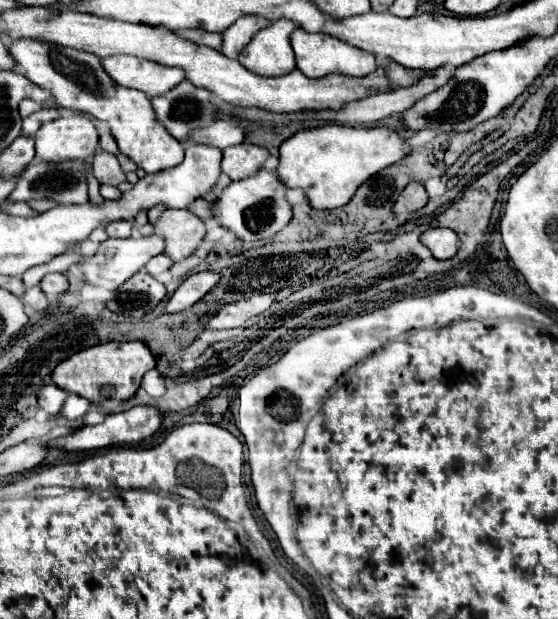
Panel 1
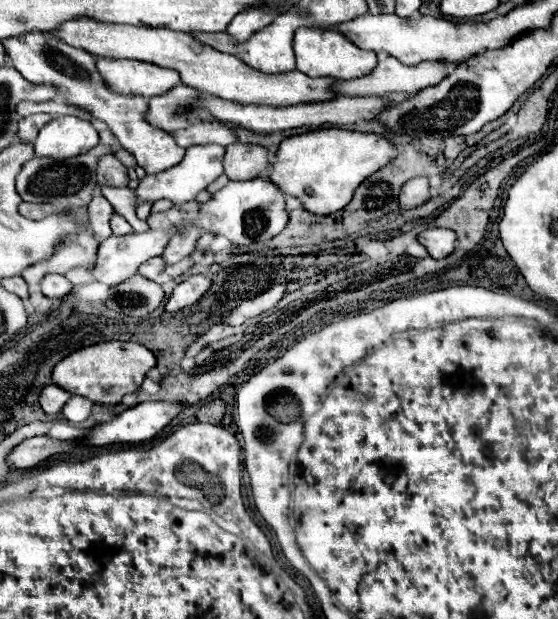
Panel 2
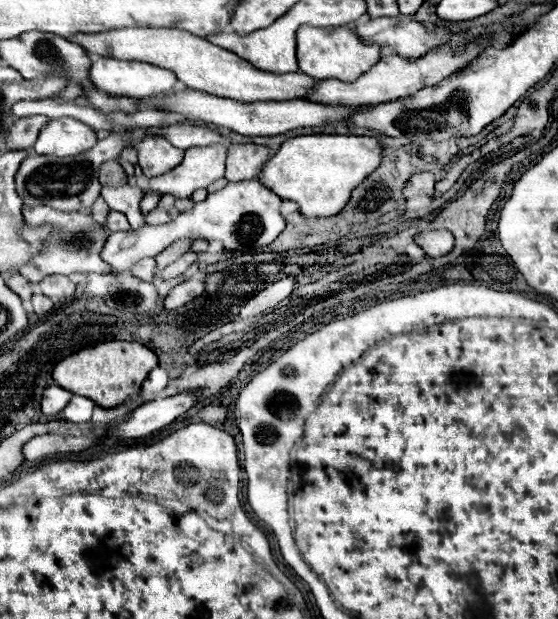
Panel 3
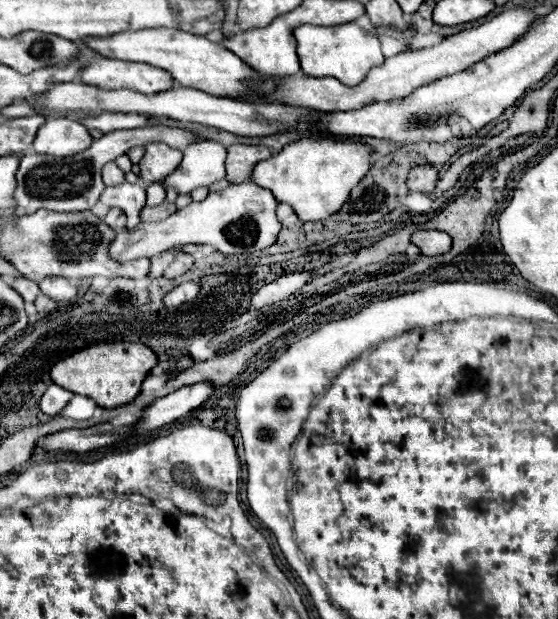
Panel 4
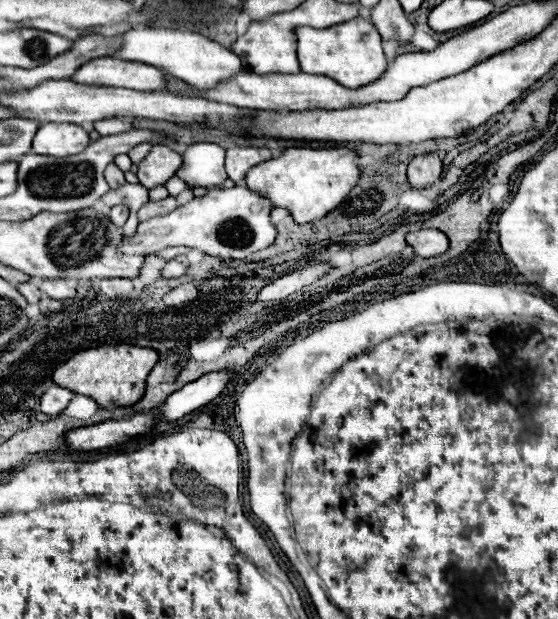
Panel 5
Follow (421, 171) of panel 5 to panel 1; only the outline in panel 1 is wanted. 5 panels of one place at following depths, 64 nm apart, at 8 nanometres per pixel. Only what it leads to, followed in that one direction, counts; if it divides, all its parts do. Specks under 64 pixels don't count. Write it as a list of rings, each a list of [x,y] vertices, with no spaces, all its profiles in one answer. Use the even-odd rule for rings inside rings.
[[[412,182],[402,190],[400,198],[394,204],[394,212],[396,214],[408,214],[408,212],[424,208],[426,202],[428,202],[426,186],[422,182]]]

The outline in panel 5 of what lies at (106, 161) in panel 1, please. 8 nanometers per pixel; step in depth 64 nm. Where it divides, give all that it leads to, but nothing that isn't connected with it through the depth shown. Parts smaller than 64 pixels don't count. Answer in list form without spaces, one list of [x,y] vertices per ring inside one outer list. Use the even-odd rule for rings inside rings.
[[[108,164],[104,176],[106,176],[106,182],[110,184],[112,190],[116,190],[116,188],[120,188],[120,186],[126,184],[126,180],[124,180],[124,172],[122,172],[116,164]]]

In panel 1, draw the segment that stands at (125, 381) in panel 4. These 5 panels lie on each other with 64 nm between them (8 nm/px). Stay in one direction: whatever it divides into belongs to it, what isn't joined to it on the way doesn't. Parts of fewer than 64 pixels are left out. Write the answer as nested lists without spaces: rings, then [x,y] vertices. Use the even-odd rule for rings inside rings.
[[[106,342],[106,344],[76,352],[68,360],[60,362],[52,372],[52,380],[58,388],[78,394],[82,398],[88,398],[94,404],[104,400],[128,400],[140,388],[140,380],[144,372],[152,370],[154,366],[156,366],[156,360],[144,342],[126,342],[126,344]]]

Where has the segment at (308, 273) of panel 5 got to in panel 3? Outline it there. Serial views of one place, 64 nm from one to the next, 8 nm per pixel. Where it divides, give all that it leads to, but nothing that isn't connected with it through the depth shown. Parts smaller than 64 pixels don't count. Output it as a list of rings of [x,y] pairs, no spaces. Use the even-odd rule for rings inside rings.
[[[288,276],[288,278],[282,278],[274,284],[268,284],[262,292],[258,292],[246,306],[242,306],[238,318],[246,318],[246,316],[256,316],[260,312],[264,312],[266,308],[272,308],[276,306],[280,300],[288,298],[292,292],[294,292],[294,286],[296,286],[296,278],[294,276]]]

